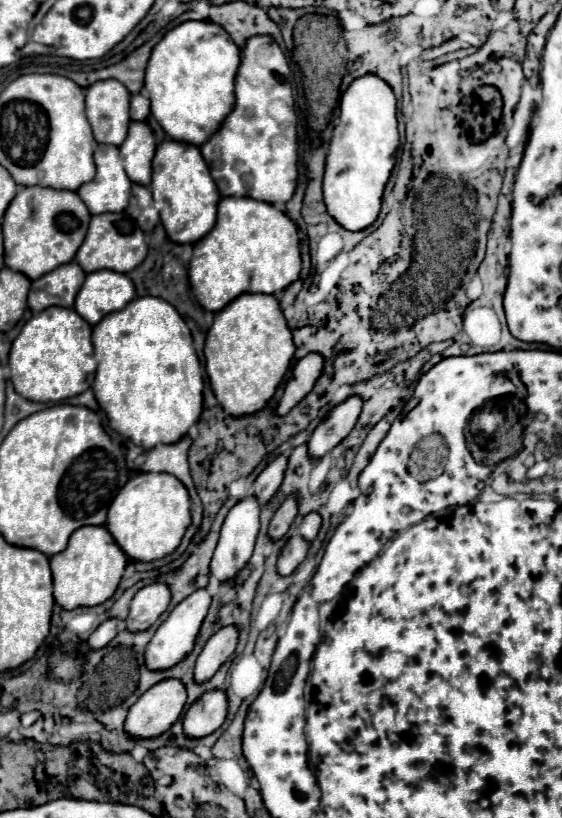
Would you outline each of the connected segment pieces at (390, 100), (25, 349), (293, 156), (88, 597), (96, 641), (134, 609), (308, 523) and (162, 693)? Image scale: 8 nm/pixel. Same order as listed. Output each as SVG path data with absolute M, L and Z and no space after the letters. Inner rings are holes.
M378 76L356 78L340 100L338 124L332 132L324 172L324 204L328 214L346 230L368 228L380 214L380 200L398 150L396 98L392 88Z
M52 306L34 314L12 342L10 380L14 390L32 402L60 402L86 392L96 372L90 336L92 326L74 308Z
M268 36L248 40L234 92L236 108L224 120L222 128L200 146L220 196L248 196L268 204L288 202L298 178L296 112L286 56Z
M104 526L78 528L70 536L66 550L50 558L56 604L60 604L64 610L104 604L116 592L126 564L128 558L124 552L120 552L120 546L112 540L110 532Z
M106 620L106 622L102 622L102 624L90 634L90 638L88 638L88 648L90 648L90 650L100 650L100 648L108 646L108 644L114 640L116 632L118 632L118 622L116 622L116 620Z
M158 582L158 584L144 586L142 590L136 592L136 596L130 602L130 612L124 620L126 630L130 632L148 630L160 618L160 614L168 608L168 604L170 604L170 596L164 584Z
M310 512L308 516L304 516L304 522L302 522L300 528L298 528L300 536L302 536L304 540L312 542L312 540L316 538L318 530L320 530L320 522L322 522L322 518L320 518L320 514L316 514L316 512Z
M162 680L128 710L124 732L132 738L156 738L180 718L184 704L184 684L180 680Z

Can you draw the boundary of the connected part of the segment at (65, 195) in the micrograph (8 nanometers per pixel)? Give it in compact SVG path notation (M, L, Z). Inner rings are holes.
M42 186L20 188L2 218L6 266L28 276L30 280L36 280L60 264L72 262L80 244L84 242L88 222L90 212L80 196L76 196L76 192Z

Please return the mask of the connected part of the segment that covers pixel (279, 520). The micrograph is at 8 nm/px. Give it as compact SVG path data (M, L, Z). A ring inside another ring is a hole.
M288 496L288 500L276 510L274 518L270 520L270 526L268 526L268 536L272 540L280 540L286 536L290 524L294 522L296 518L296 512L298 512L298 500L296 496Z

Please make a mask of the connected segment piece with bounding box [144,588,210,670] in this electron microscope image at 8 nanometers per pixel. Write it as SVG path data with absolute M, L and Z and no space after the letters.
M206 588L196 590L194 594L190 594L188 598L184 598L170 614L168 618L158 626L156 634L152 636L152 640L146 646L144 652L144 664L148 670L168 670L174 668L178 662L182 662L194 648L196 636L200 632L200 626L208 614L210 608L210 594Z

